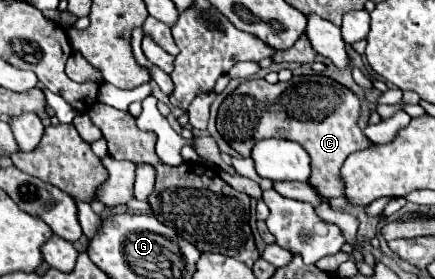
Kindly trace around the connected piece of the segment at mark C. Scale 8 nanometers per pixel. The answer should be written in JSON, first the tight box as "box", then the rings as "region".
{"box":[216,74,370,246],"region":[[[312,74],[312,76],[292,76],[290,82],[276,82],[276,84],[270,84],[264,78],[252,78],[242,82],[220,104],[216,126],[218,132],[224,136],[224,140],[244,158],[250,158],[254,144],[262,138],[284,138],[304,146],[304,150],[312,158],[310,184],[324,196],[324,202],[316,208],[316,214],[322,220],[336,224],[342,230],[346,242],[354,246],[360,220],[346,212],[332,210],[327,206],[327,200],[344,195],[346,184],[340,176],[344,160],[352,152],[370,146],[364,132],[358,128],[358,118],[360,118],[360,100],[350,88],[338,84],[328,76]]]}

